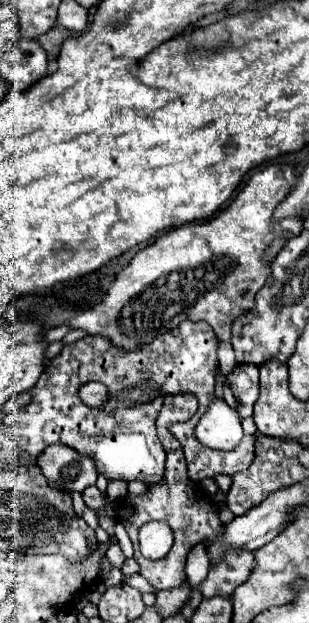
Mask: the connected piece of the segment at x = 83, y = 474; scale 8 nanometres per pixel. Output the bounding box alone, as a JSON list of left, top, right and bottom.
[36,444,96,492]

